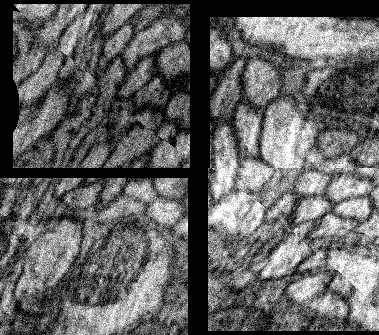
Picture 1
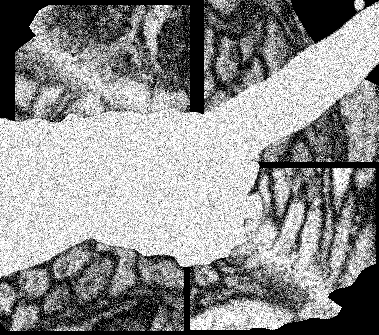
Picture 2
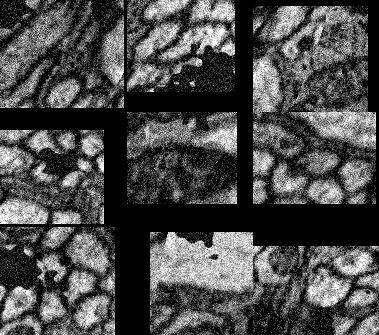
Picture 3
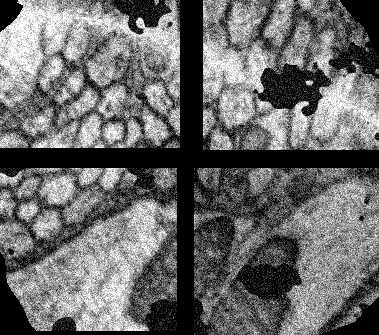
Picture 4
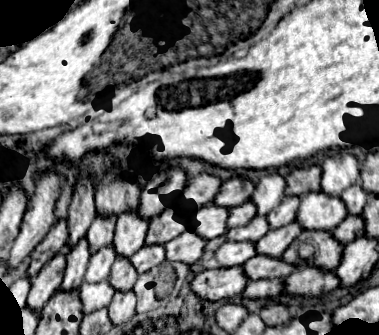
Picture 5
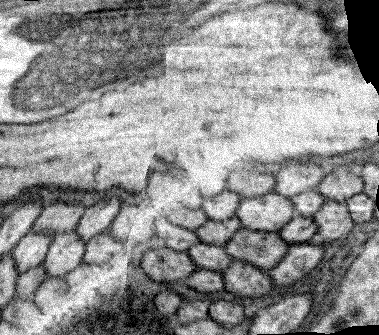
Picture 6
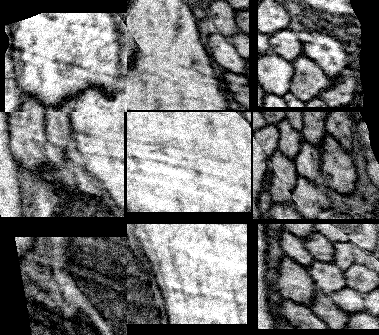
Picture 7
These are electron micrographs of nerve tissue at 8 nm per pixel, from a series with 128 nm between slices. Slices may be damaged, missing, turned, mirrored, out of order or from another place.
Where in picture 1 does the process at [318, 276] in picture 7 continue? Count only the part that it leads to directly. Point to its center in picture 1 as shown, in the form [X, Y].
[185, 108]

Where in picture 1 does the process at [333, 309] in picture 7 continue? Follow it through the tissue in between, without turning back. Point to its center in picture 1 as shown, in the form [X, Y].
[155, 94]

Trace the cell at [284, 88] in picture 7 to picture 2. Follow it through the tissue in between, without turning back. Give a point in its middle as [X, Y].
[33, 283]

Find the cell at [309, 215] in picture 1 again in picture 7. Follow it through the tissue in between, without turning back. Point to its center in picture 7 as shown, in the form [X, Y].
[307, 161]

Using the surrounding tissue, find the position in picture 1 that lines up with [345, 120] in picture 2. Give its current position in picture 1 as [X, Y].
[54, 159]

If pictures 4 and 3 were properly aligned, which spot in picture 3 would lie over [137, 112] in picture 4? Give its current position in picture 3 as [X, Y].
[65, 332]

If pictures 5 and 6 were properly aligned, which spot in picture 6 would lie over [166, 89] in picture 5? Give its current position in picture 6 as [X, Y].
[137, 95]

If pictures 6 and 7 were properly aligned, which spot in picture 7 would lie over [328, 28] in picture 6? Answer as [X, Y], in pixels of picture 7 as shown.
[100, 44]

